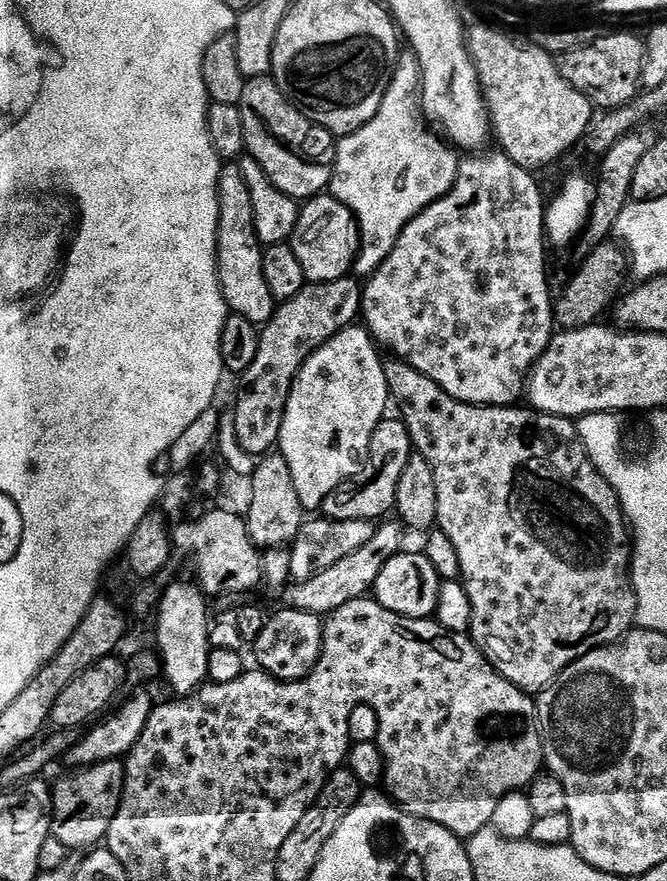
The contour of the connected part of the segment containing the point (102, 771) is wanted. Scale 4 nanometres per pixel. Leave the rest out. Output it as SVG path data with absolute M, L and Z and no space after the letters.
M107 760L91 764L88 768L76 768L69 776L61 778L52 788L51 835L58 838L70 850L88 850L99 845L110 830L110 822L120 805L124 793L124 764L120 760Z

